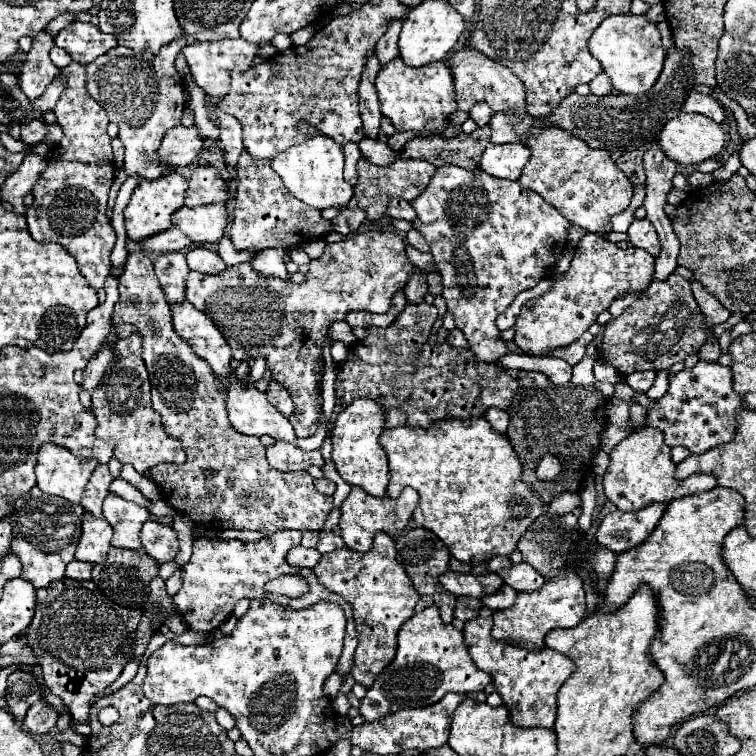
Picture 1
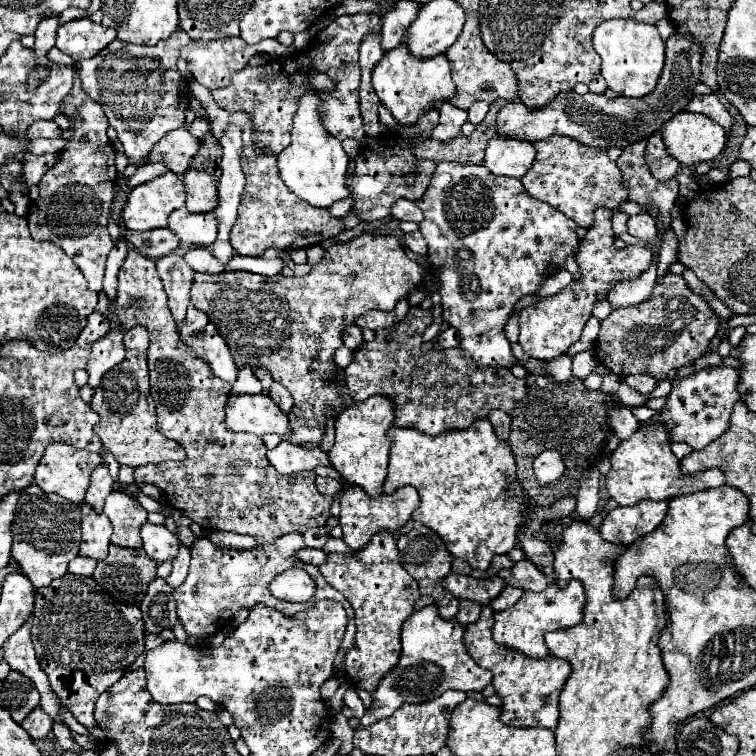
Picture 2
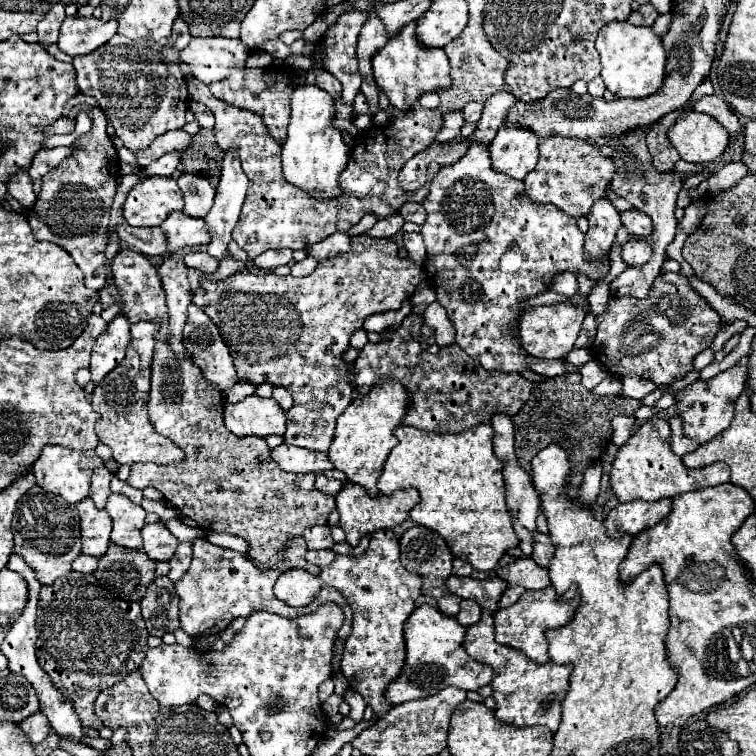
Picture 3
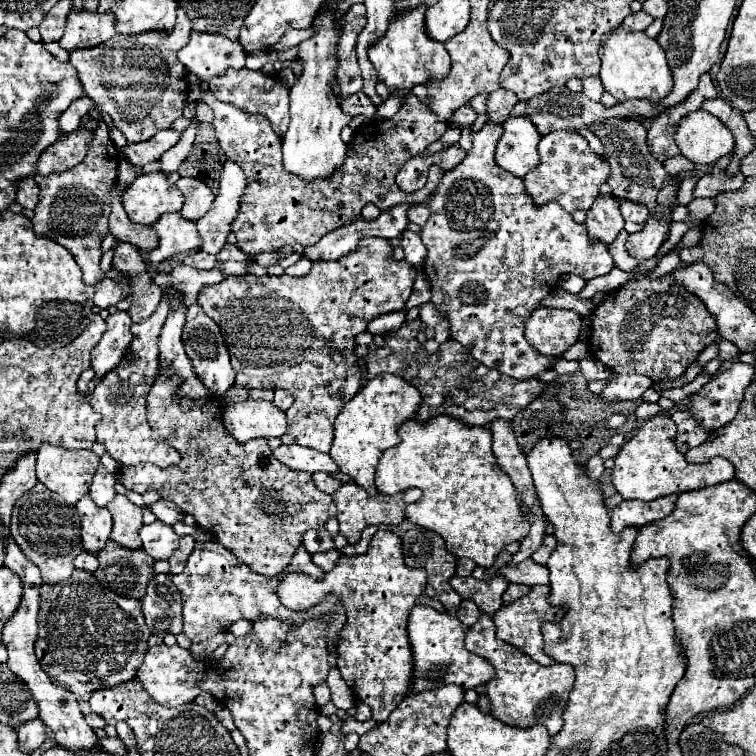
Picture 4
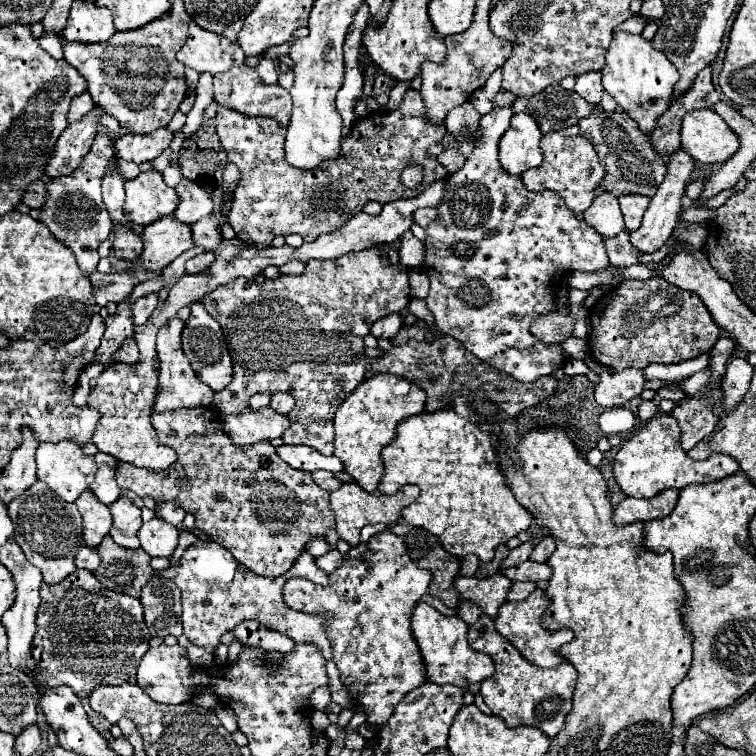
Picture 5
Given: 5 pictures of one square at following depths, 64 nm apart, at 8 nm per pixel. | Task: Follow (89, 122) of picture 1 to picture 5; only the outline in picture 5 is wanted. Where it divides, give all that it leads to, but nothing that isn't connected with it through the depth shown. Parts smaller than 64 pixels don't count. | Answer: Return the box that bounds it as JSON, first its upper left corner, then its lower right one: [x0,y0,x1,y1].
[38,128,116,276]

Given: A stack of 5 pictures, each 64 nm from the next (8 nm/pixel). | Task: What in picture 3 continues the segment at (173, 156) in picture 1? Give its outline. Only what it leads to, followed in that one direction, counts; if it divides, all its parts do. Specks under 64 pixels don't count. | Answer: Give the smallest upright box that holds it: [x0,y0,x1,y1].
[136,130,192,166]

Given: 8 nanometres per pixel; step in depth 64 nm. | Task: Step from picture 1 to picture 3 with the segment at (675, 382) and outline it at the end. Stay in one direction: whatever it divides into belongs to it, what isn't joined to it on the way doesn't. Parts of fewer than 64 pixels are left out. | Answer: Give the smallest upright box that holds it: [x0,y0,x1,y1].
[676,366,748,444]

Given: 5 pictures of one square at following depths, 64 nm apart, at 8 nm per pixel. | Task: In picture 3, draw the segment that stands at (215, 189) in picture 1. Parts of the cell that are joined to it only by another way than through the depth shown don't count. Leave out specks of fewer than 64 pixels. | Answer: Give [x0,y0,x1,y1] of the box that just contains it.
[178,174,214,218]

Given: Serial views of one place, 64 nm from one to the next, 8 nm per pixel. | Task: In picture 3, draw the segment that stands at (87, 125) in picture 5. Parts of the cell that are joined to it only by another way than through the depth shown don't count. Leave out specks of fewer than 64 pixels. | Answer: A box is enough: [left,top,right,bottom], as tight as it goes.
[28,148,72,180]

